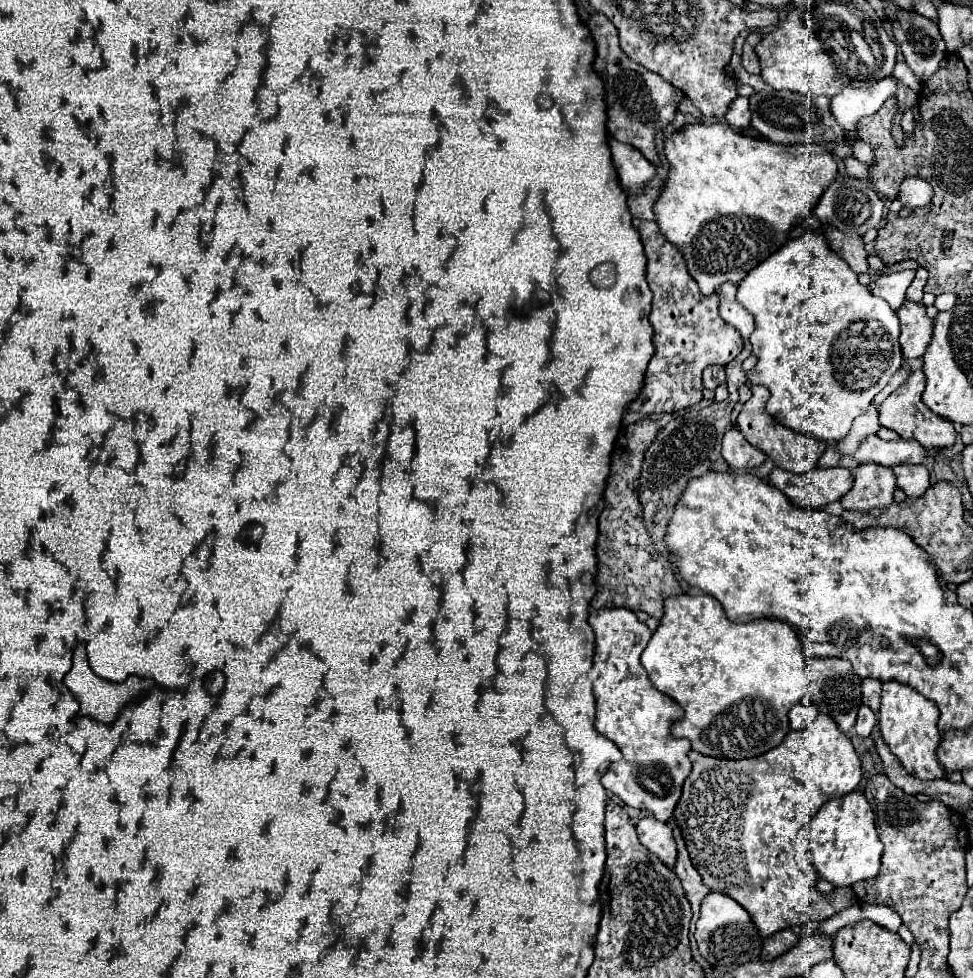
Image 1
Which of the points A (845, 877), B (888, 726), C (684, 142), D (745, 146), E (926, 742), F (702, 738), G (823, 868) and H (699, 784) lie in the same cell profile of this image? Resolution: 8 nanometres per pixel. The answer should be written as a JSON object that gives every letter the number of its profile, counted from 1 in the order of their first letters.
{"A":1,"B":2,"C":3,"D":3,"E":2,"F":4,"G":1,"H":5}

